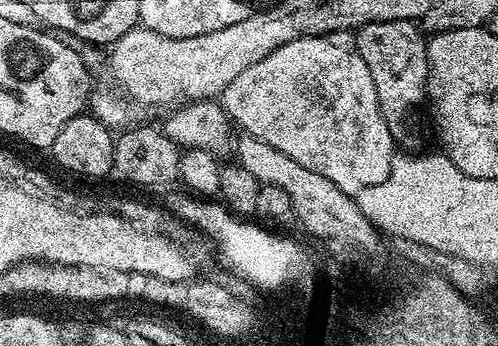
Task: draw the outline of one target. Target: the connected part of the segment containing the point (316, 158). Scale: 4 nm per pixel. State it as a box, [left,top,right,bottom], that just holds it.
[220,32,396,197]

